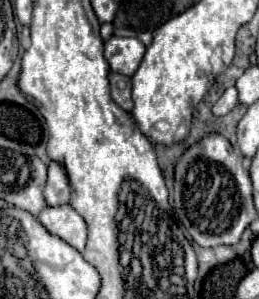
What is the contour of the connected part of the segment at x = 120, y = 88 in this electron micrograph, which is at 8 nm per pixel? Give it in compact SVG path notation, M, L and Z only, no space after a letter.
M111 72L109 74L109 82L111 82L111 96L113 96L113 100L123 110L129 112L133 108L133 100L131 100L131 78Z

